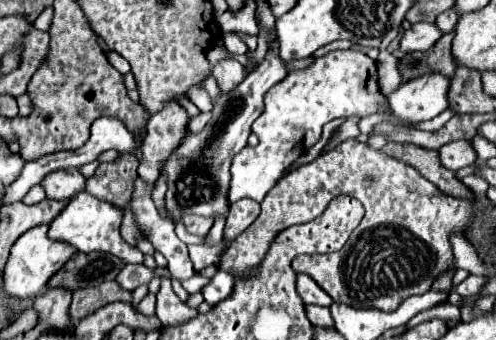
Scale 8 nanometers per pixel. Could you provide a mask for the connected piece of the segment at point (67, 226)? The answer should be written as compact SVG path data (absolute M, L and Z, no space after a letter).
M83 191L69 201L69 205L59 213L59 217L53 219L51 229L49 229L49 237L55 241L67 241L83 253L103 251L103 253L111 253L127 263L143 263L143 253L139 249L127 245L121 237L121 233L119 233L121 219L123 219L123 215L121 215L119 207L115 207L107 201L101 201L101 199Z

